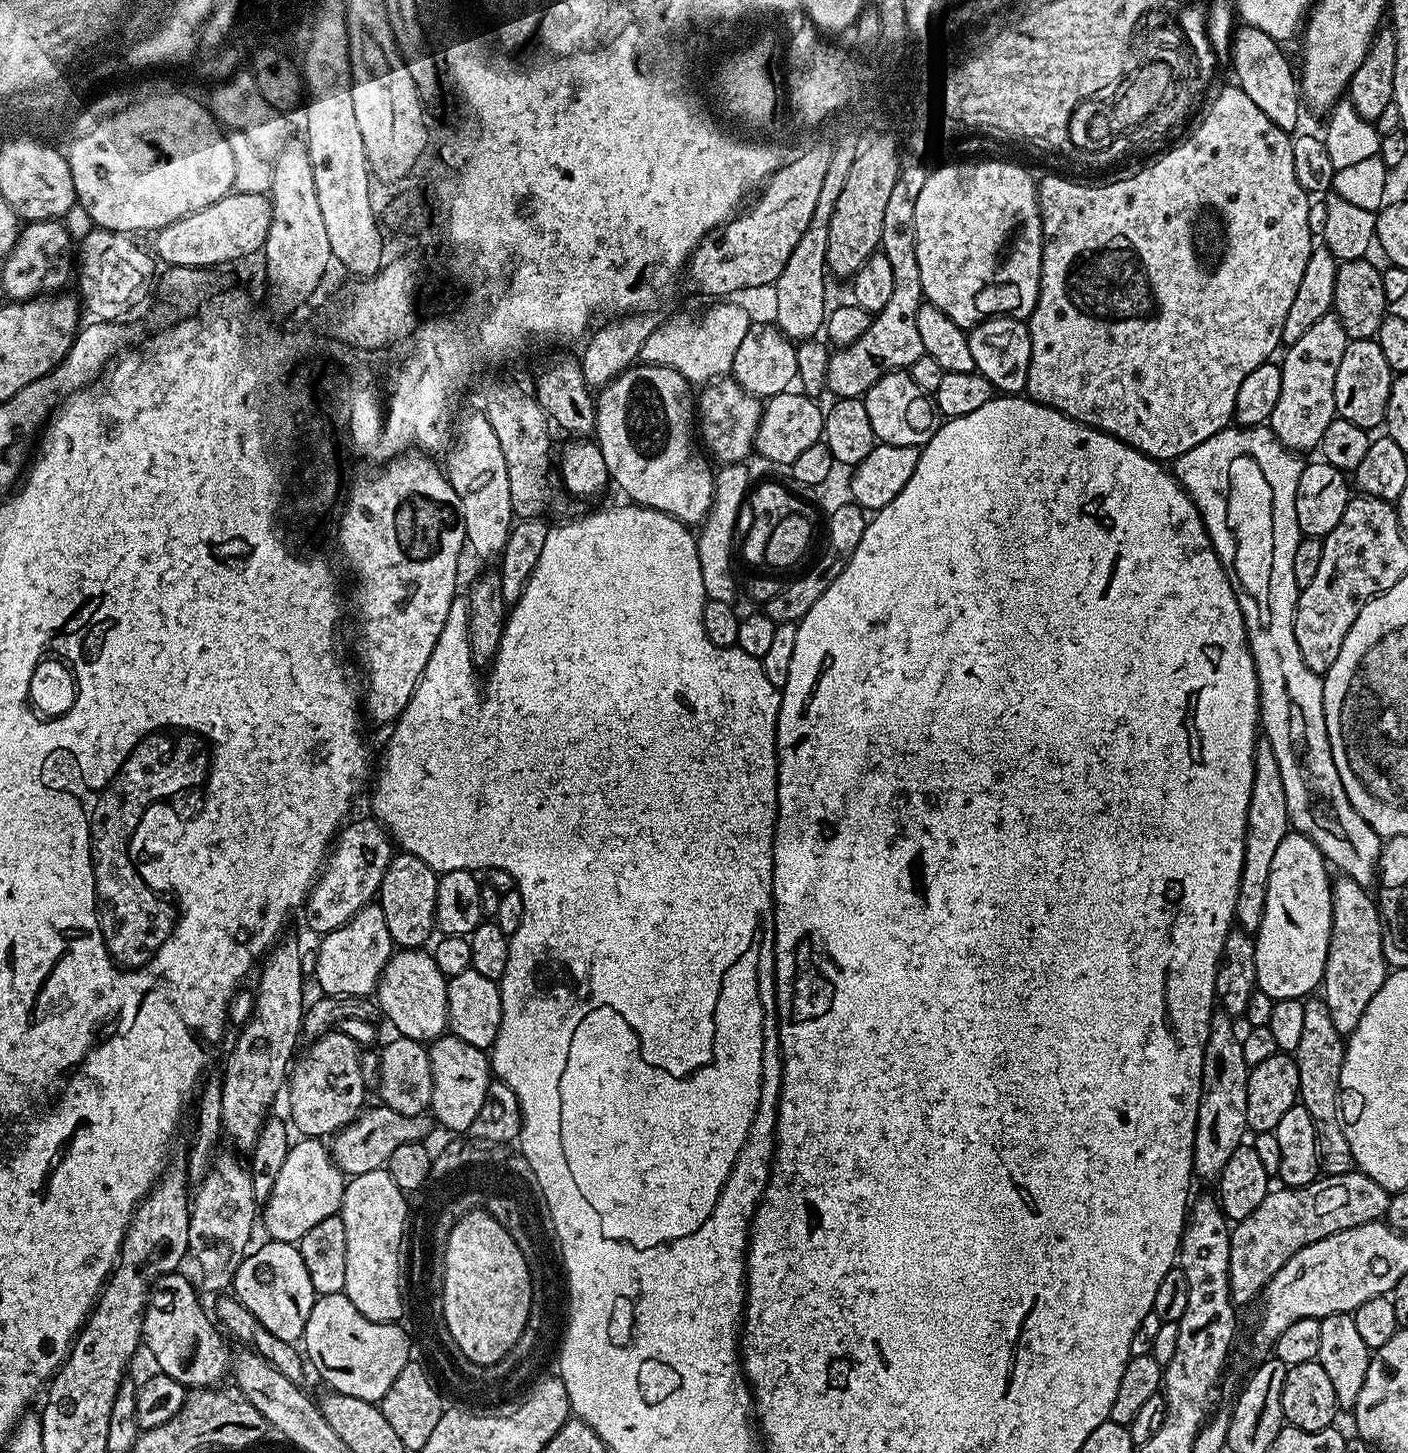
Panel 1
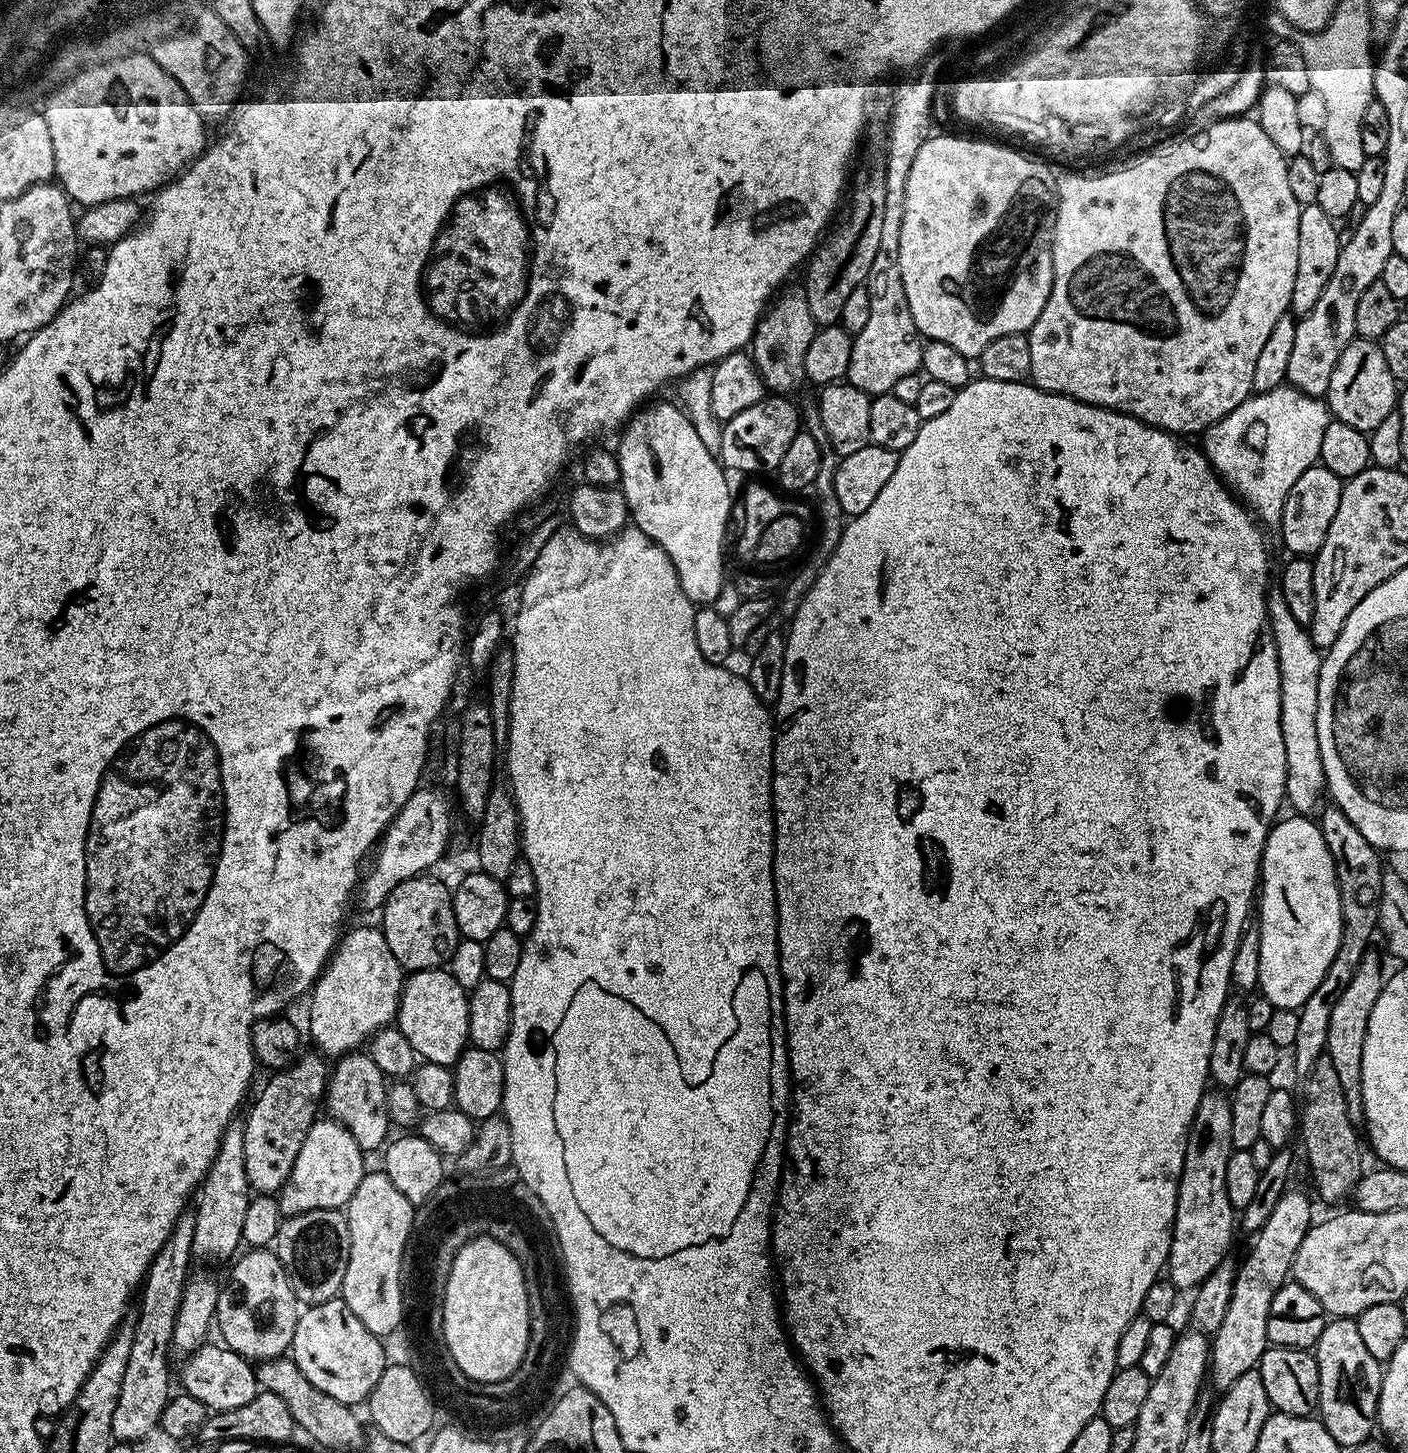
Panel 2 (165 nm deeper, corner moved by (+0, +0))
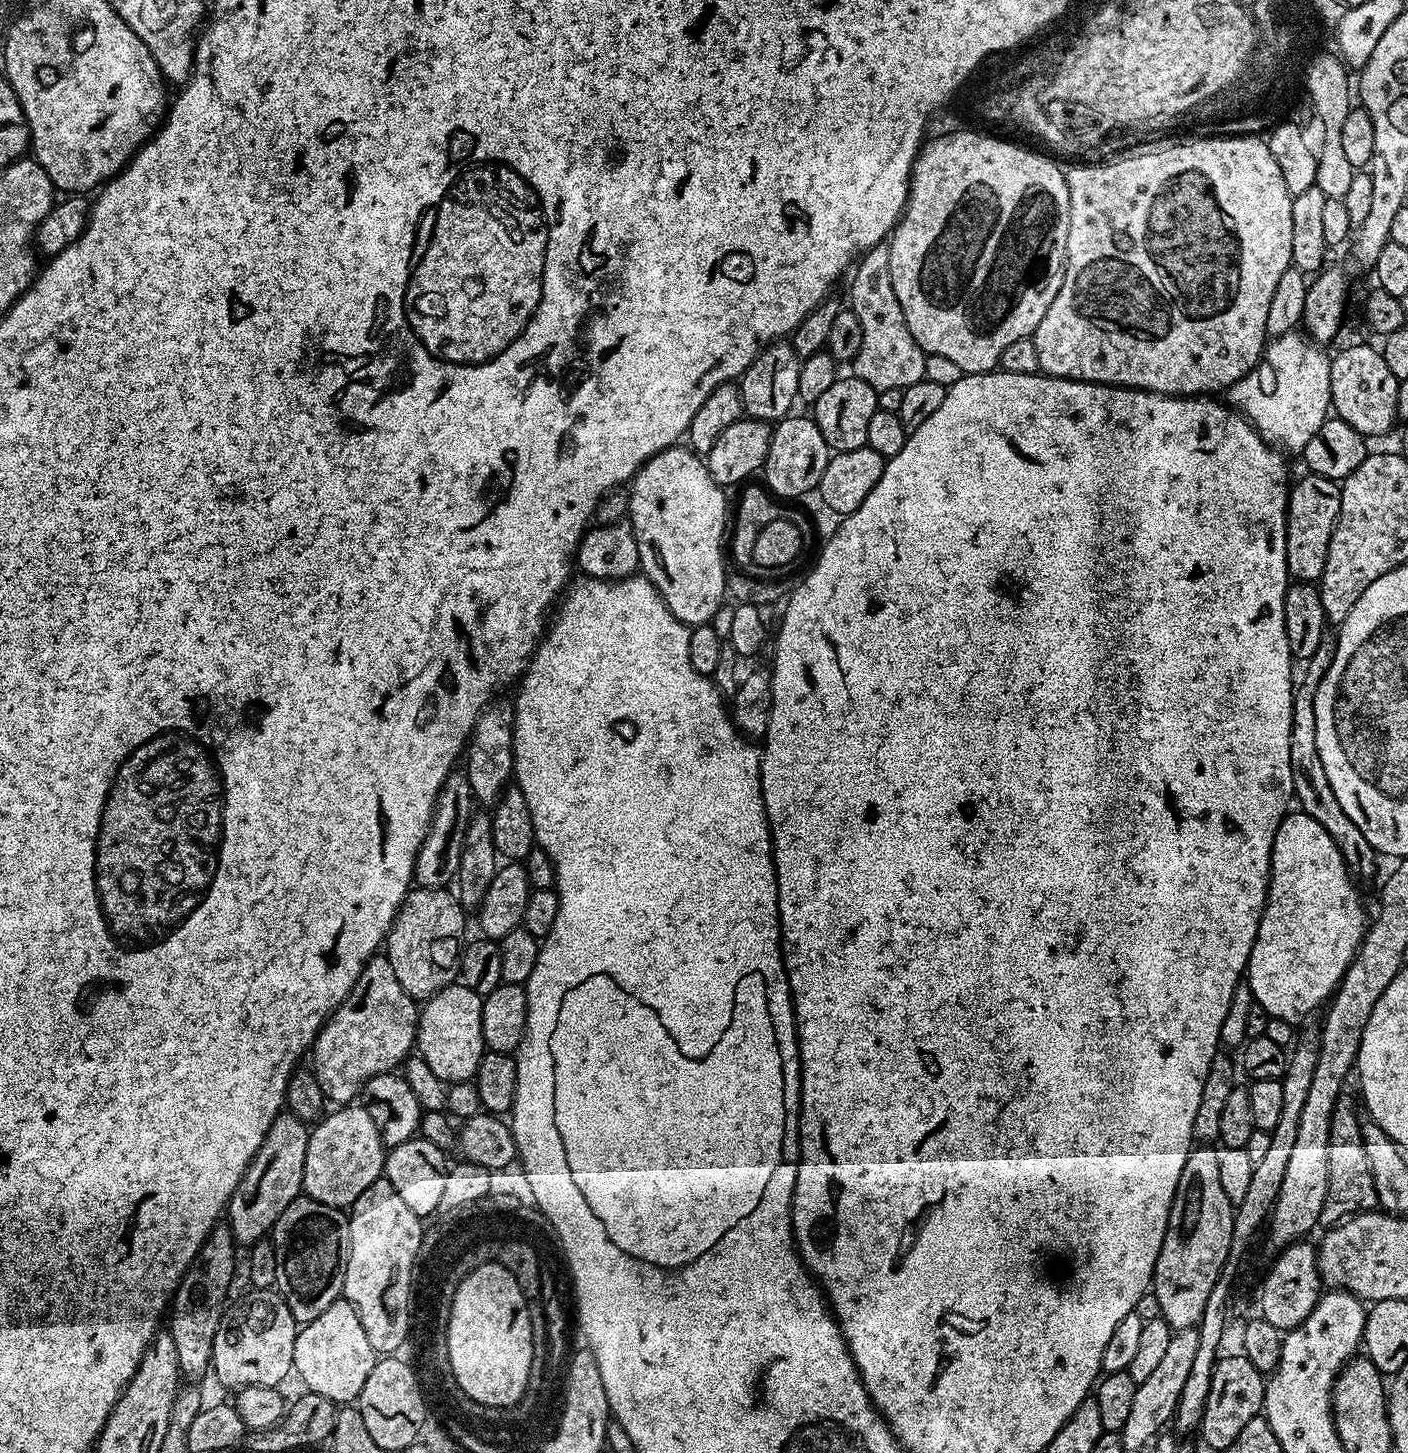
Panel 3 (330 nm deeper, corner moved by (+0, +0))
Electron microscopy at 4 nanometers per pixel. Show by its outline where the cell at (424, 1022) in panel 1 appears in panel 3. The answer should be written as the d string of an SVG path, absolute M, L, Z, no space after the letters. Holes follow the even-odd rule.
M457 982L428 997L419 1009L415 1051L445 1085L451 1086L475 1077L478 1062L482 1062L486 1051L482 1038L483 1005L478 993Z

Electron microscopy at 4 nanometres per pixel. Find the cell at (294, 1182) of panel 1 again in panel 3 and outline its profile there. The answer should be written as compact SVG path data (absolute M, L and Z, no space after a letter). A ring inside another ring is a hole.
M360 1102L337 1107L332 1110L336 1112L329 1111L309 1131L302 1189L307 1199L348 1210L362 1190L383 1177L386 1149L380 1136L380 1125L376 1123L375 1115L365 1105L364 1108Z

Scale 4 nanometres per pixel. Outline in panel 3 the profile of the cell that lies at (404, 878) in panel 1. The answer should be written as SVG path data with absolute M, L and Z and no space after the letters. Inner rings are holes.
M416 886L400 903L400 909L392 919L392 928L386 937L386 955L390 966L394 966L398 982L402 982L402 990L406 990L406 994L410 994L413 1000L423 1002L446 986L457 983L460 975L460 953L466 943L464 916L466 910L460 905L455 891L448 888Z

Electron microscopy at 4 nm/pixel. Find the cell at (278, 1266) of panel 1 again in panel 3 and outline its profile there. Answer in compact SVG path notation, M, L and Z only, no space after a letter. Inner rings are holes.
M272 1288L248 1290L237 1304L229 1303L214 1334L211 1371L224 1388L274 1388L293 1375L294 1342L298 1325L280 1293Z

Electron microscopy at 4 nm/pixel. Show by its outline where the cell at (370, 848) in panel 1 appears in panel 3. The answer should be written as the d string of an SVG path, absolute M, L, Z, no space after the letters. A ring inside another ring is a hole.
M453 770L440 788L440 798L432 825L416 855L415 883L421 888L448 888L455 881L458 862L462 858L462 838L466 838L468 819L474 811L474 797L467 771Z

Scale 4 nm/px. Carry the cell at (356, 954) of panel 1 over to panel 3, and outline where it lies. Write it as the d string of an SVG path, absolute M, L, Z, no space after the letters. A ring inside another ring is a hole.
M377 954L371 956L350 994L346 994L343 1002L332 1011L320 1032L316 1035L316 1041L310 1049L310 1068L315 1072L319 1086L325 1101L333 1105L343 1106L351 1104L357 1099L356 1096L365 1091L367 1082L383 1072L399 1069L405 1063L413 1051L416 1042L416 1025L420 1023L420 1013L417 1001L413 1000L406 990L402 990L402 982L398 982L394 974L394 966L390 966L387 955Z

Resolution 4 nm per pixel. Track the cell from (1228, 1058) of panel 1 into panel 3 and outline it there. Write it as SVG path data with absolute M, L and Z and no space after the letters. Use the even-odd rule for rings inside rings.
M1212 1146L1193 1147L1186 1158L1186 1166L1182 1166L1182 1174L1178 1178L1166 1226L1166 1238L1162 1242L1162 1250L1158 1254L1158 1262L1152 1272L1151 1291L1155 1292L1158 1298L1160 1315L1172 1329L1194 1328L1199 1325L1206 1310L1206 1298L1210 1298L1210 1290L1214 1290L1214 1282L1219 1278L1222 1266L1228 1257L1233 1211L1234 1206L1230 1198L1226 1198L1222 1190L1222 1177L1218 1174L1217 1149Z

